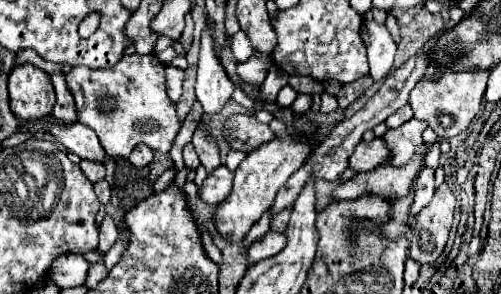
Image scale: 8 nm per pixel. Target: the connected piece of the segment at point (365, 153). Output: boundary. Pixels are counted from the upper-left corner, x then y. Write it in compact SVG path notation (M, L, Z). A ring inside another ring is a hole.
M375 137L371 143L361 141L357 145L357 149L351 155L351 169L355 171L371 171L377 165L387 163L387 159L391 159L387 145L383 143L383 137Z

